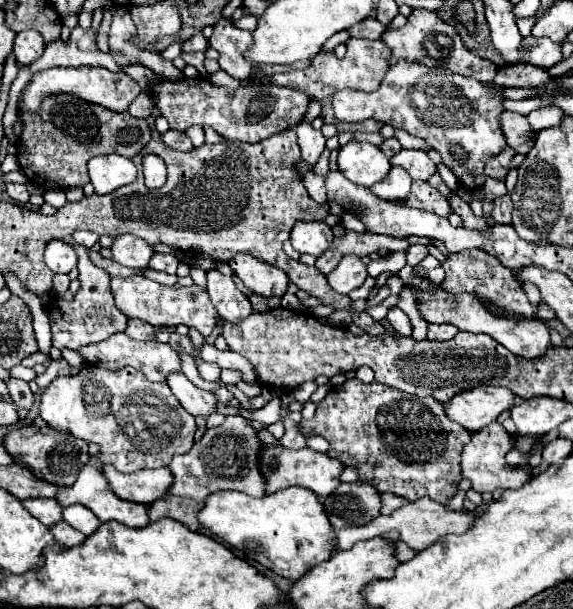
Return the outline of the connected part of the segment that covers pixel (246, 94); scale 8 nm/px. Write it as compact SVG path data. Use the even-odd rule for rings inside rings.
M160 79L152 87L152 99L168 119L170 129L184 131L190 125L210 125L224 139L244 143L258 143L272 137L274 133L298 125L304 119L310 103L310 97L306 93L272 83L240 85L236 91L228 91L224 87L212 85L208 79Z

